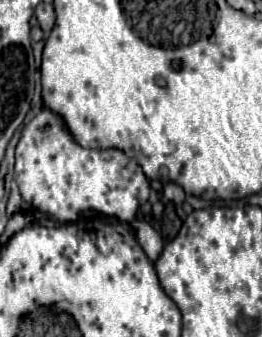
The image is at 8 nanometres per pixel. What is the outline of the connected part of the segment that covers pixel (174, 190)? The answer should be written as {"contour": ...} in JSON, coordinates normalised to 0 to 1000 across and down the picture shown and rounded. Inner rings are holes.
{"contour":[[[637,543],[637,549],[622,555],[622,579],[630,579],[637,591],[653,591],[653,596],[683,596],[683,602],[706,596],[706,567],[698,567],[683,549],[668,549],[668,543]]]}

